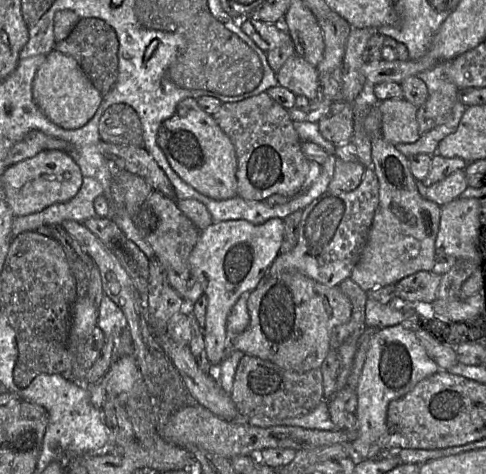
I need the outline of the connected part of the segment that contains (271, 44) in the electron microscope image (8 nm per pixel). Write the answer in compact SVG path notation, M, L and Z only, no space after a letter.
M248 16L241 20L241 27L264 52L279 47L291 38L282 26L282 22L266 23L256 17Z

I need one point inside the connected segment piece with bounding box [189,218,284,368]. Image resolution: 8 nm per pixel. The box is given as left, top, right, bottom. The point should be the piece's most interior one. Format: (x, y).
(231, 257)

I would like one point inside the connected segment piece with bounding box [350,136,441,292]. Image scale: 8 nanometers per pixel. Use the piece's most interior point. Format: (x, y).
(401, 241)

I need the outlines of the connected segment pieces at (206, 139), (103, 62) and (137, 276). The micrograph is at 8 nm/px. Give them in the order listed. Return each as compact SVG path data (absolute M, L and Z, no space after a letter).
M185 98L178 104L176 113L160 126L157 142L174 171L196 191L215 200L226 200L237 196L235 147L214 117L205 112L195 98Z
M80 18L70 35L57 42L54 49L74 58L102 96L115 86L118 77L119 41L115 30L104 20Z
M95 217L84 222L85 226L113 254L130 277L141 300L147 306L149 297L149 258L129 240L112 218Z

